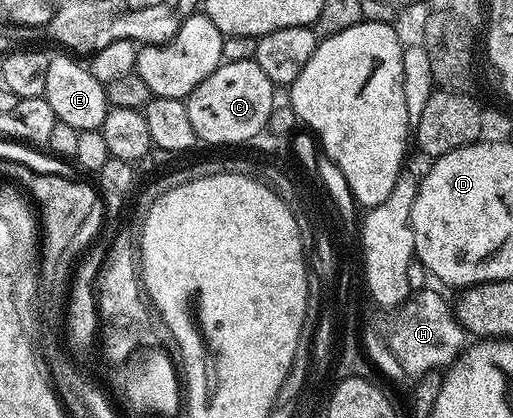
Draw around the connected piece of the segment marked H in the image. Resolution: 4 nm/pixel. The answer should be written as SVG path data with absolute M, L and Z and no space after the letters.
M414 291L404 304L392 309L391 314L382 316L385 317L375 321L369 333L364 333L363 348L369 360L393 380L401 380L406 376L409 382L416 382L429 372L448 369L467 347L467 333L457 320L454 305L450 301L448 304L437 292Z

